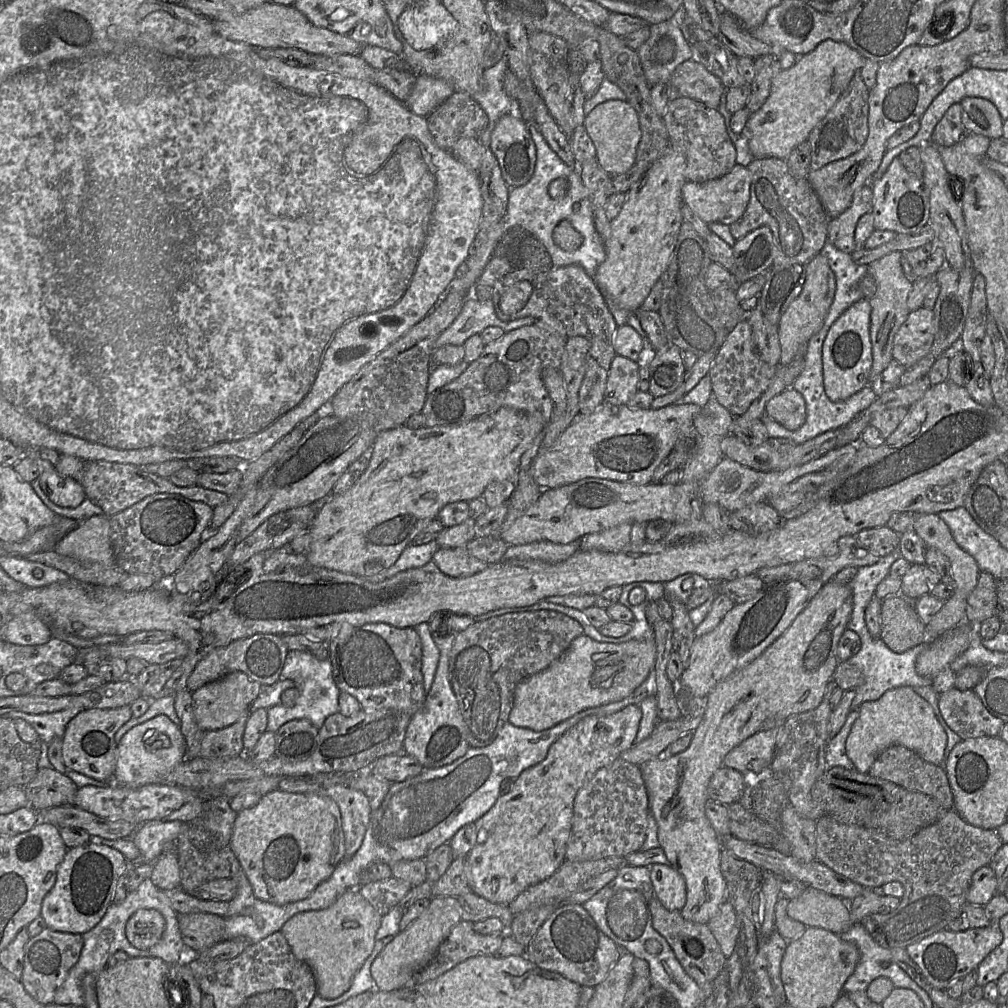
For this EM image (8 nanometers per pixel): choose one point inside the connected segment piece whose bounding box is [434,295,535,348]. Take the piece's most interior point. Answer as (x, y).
(476, 315)

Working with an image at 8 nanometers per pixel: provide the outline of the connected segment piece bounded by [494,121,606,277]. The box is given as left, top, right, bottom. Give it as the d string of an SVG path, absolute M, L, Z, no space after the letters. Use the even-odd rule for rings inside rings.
M536 121L526 123L536 147L534 172L526 184L509 190L508 206L504 215L504 234L494 255L508 255L513 262L513 270L548 272L551 268L576 264L590 277L594 277L598 266L606 258L606 250L594 225L589 190L581 180L579 167L578 170L572 170L562 161L546 142ZM559 178L568 181L567 193L562 198L553 198L549 195L548 188L553 180ZM562 220L569 221L582 236L582 243L576 250L563 250L553 240L553 230Z

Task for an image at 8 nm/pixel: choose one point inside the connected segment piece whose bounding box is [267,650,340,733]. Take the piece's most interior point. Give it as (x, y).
(313, 678)

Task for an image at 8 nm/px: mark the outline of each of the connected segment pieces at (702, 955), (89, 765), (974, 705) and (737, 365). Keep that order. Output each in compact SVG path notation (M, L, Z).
M655 896L651 900L650 909L653 928L666 939L686 973L710 995L713 982L724 968L726 958L709 926L686 920L680 911L667 910Z
M130 706L90 709L76 715L66 726L62 737L62 758L66 768L100 782L112 780L117 762L117 743L114 736L132 718Z
M955 687L939 695L939 709L947 725L962 740L1000 737L1005 722L993 716L973 690Z
M745 319L739 322L729 333L711 364L708 375L711 379L712 394L733 416L743 415L750 405L769 387L780 366L781 364L778 366L769 365L758 357L754 348L752 328L748 320Z

